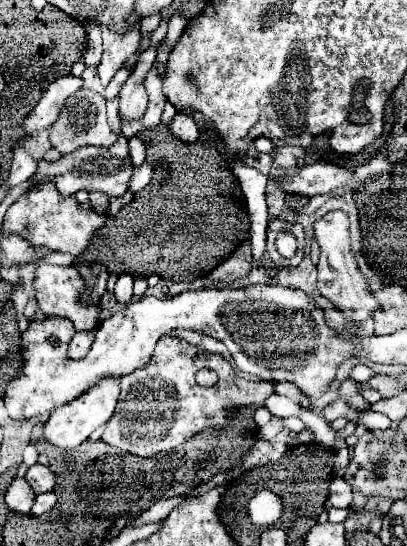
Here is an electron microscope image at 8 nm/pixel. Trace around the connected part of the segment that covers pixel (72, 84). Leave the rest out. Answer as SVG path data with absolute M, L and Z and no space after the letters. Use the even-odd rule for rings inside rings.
M65 76L65 78L53 80L47 86L47 90L43 92L37 106L23 120L21 134L25 138L31 138L31 136L37 136L39 132L47 130L59 116L59 110L61 110L65 98L73 96L79 88L81 88L81 80L75 76Z

